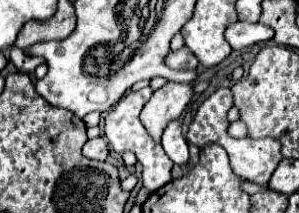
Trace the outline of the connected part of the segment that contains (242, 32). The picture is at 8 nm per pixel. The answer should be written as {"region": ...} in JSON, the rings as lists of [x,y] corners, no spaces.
{"region":[[[237,21],[237,23],[233,23],[233,27],[227,27],[224,35],[233,51],[243,51],[255,43],[273,39],[273,29],[263,23]]]}

